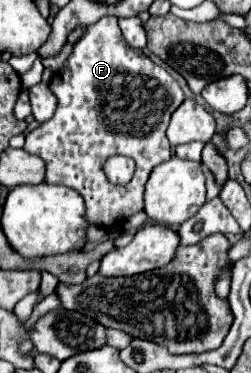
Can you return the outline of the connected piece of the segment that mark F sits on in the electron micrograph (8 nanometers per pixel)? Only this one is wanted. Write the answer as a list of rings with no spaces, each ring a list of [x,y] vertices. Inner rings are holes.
[[[104,16],[96,24],[84,28],[84,34],[74,44],[74,50],[68,56],[64,68],[54,74],[50,88],[58,98],[58,108],[48,122],[26,134],[24,150],[40,156],[46,162],[48,184],[68,186],[84,198],[90,224],[100,228],[122,226],[130,216],[144,208],[144,184],[152,168],[172,156],[172,146],[166,138],[166,128],[172,112],[184,100],[180,84],[162,66],[154,64],[142,50],[136,50],[126,44],[118,28],[116,16]],[[114,154],[128,156],[136,162],[134,178],[126,186],[110,184],[102,172],[102,164]]]

